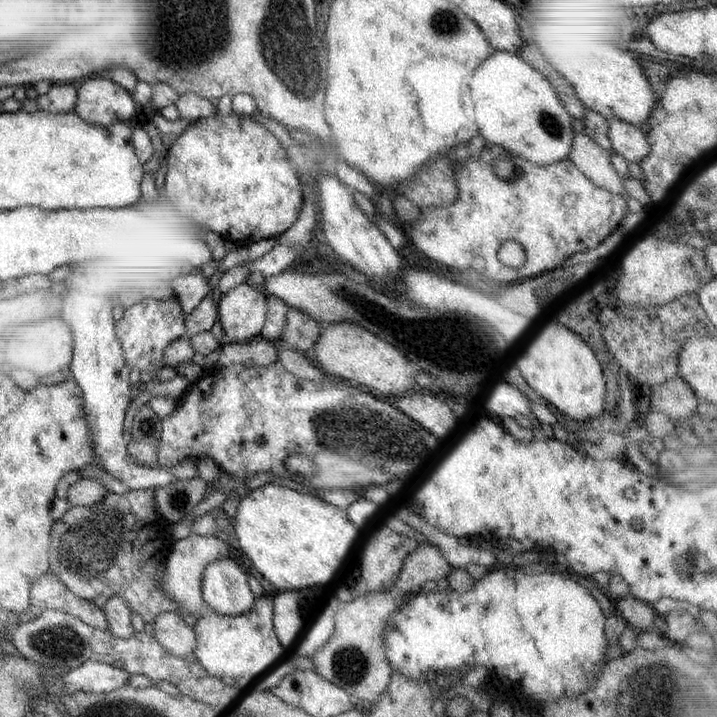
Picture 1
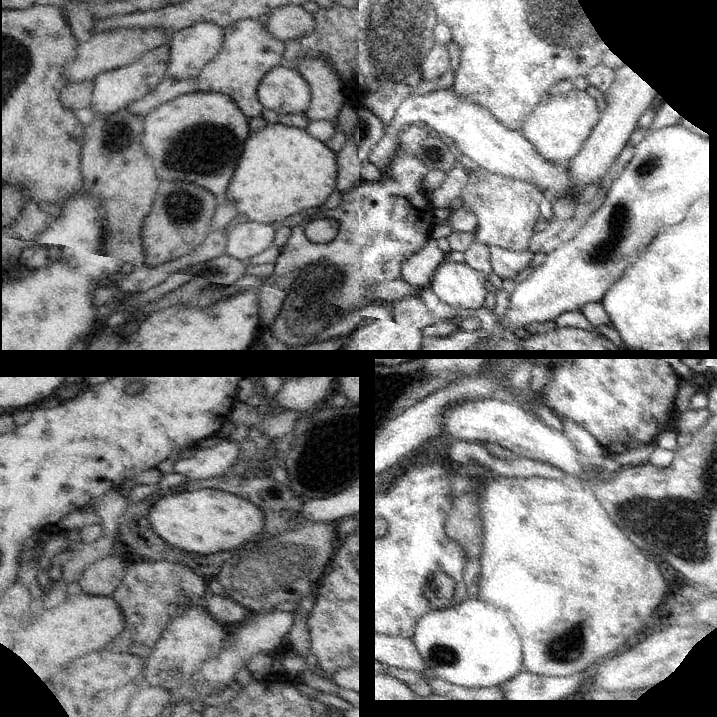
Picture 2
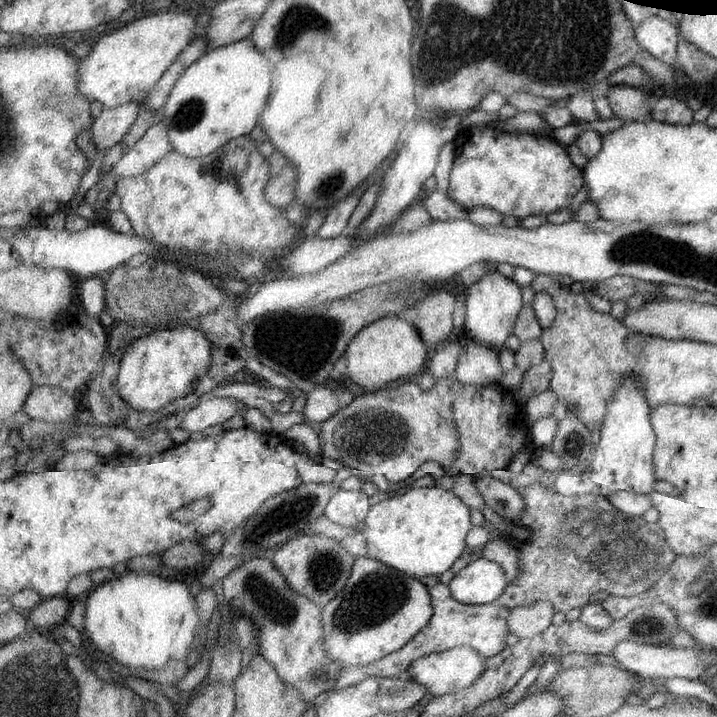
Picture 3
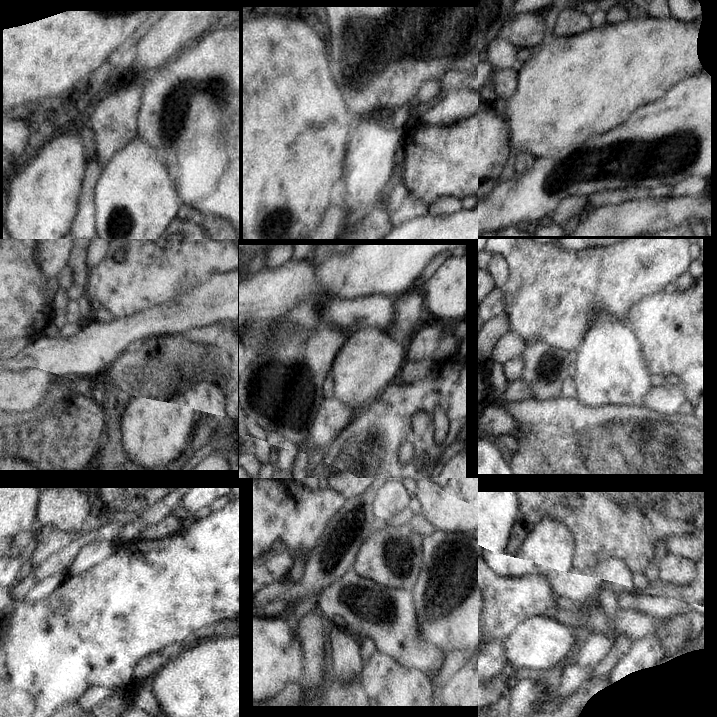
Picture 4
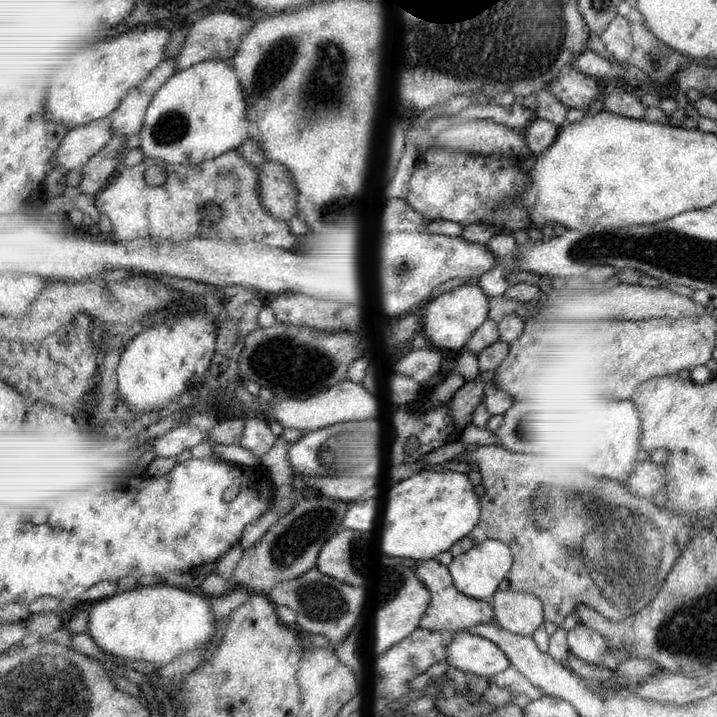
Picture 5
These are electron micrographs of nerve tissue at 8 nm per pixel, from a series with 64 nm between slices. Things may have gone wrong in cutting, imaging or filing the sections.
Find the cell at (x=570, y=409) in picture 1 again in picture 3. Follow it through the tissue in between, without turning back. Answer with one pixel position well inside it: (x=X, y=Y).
(x=161, y=369)

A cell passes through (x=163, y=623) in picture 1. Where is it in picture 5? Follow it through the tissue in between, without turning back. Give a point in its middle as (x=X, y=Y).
(x=518, y=613)

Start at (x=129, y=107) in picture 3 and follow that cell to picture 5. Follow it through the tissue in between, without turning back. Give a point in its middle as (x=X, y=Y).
(x=80, y=145)

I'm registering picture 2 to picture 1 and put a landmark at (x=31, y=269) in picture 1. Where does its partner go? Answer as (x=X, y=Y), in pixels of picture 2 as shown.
(x=634, y=172)

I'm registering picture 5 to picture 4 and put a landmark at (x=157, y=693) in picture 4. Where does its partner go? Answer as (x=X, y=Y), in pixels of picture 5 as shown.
(x=99, y=618)

